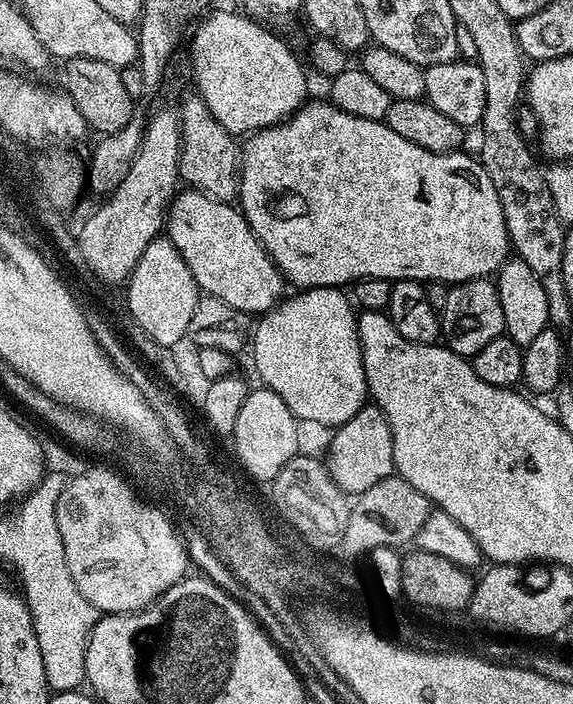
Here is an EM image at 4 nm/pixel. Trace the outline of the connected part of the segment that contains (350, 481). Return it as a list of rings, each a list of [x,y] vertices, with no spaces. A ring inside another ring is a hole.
[[[362,407],[349,421],[337,427],[331,434],[332,441],[328,444],[328,456],[326,455],[328,475],[340,487],[341,492],[359,494],[370,490],[374,482],[382,482],[382,478],[393,475],[396,466],[394,442],[381,408]]]

